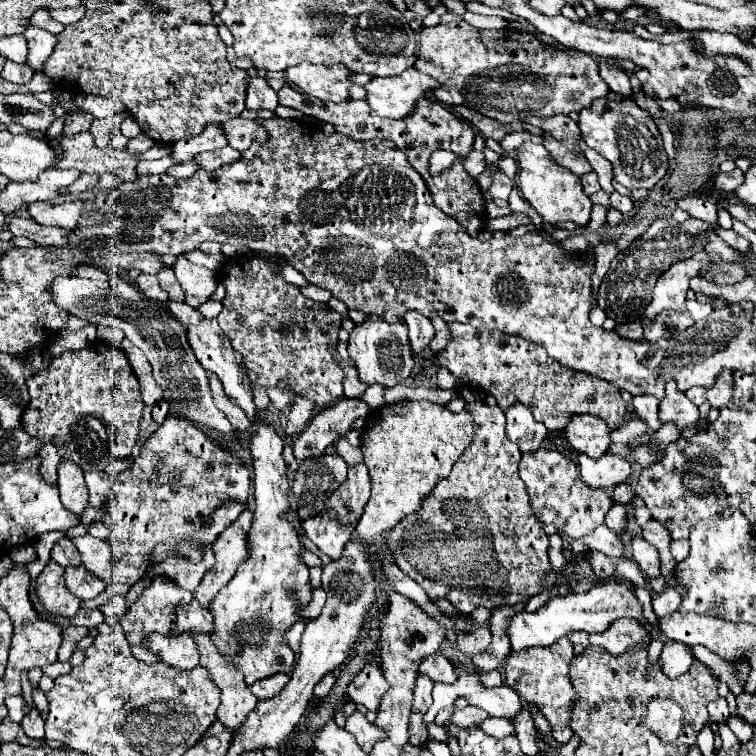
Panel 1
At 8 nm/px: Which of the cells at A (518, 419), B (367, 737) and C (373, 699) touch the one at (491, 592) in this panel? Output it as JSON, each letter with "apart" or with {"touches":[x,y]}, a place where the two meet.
{"A":{"touches":[507,436]},"B":"apart","C":"apart"}

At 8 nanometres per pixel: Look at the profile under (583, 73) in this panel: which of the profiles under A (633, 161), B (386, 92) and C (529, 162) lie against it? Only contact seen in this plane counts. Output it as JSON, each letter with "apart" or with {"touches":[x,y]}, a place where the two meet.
{"A":{"touches":[591,102]},"B":{"touches":[431,77]},"C":"apart"}

